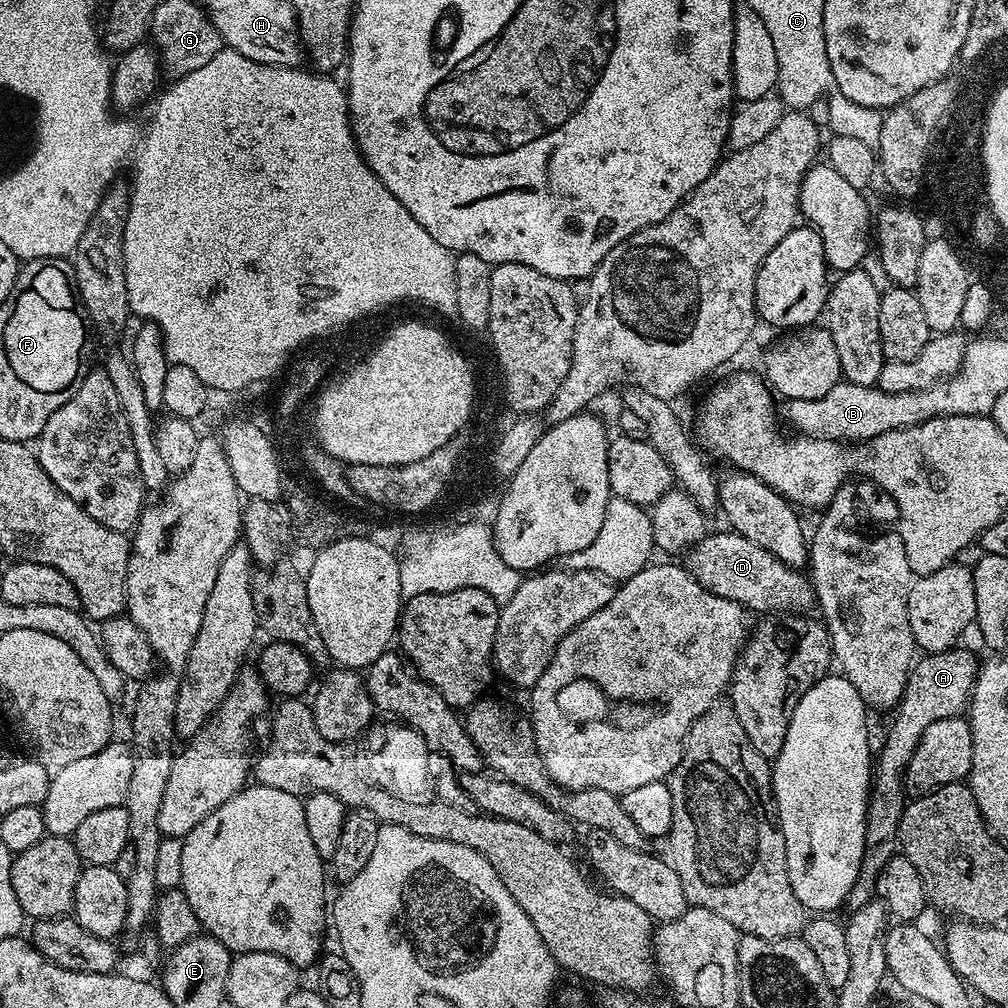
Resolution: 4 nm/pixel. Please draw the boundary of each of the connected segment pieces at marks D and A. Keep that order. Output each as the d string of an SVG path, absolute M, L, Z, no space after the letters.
M723 530L705 535L703 540L696 543L696 547L688 549L686 553L686 567L692 577L700 583L706 590L718 594L722 598L730 598L730 602L743 604L745 609L753 613L760 614L808 614L813 611L817 603L815 590L811 579L801 569L786 566L770 550L762 550L755 542L750 542L750 538L739 536L731 530Z
M957 646L942 652L923 655L908 674L906 690L897 705L892 729L884 738L884 749L878 752L878 767L874 772L874 783L870 789L868 813L866 814L866 842L862 854L862 866L850 894L844 899L843 907L849 913L862 910L869 900L877 895L880 875L895 856L899 847L901 816L904 813L906 794L904 772L907 770L914 750L930 723L942 718L961 716L971 700L973 684L979 672L977 655L964 647Z

